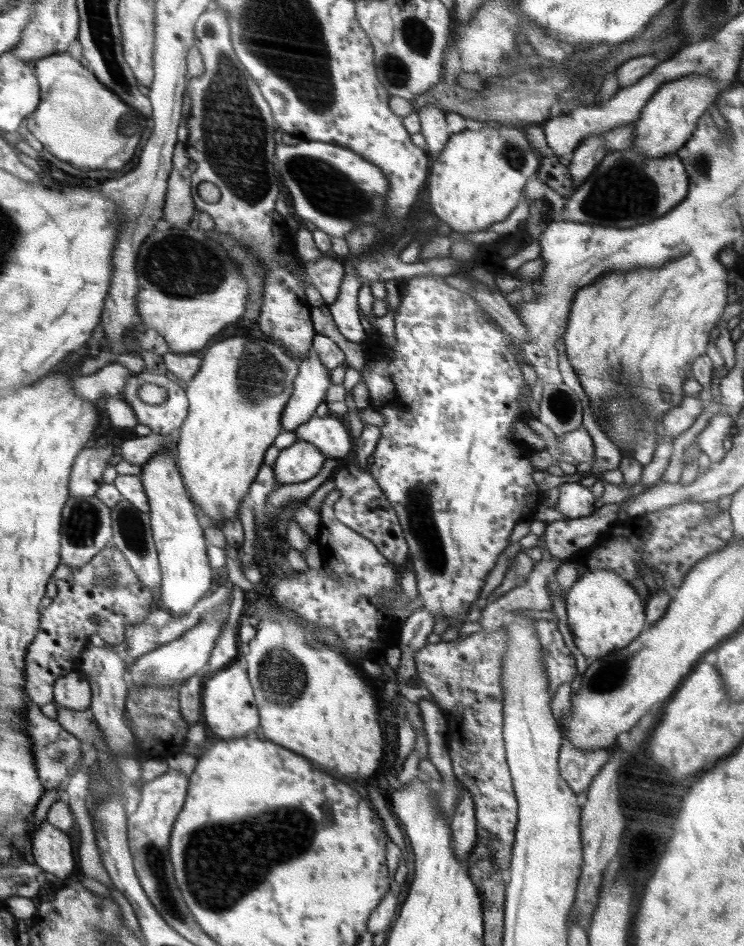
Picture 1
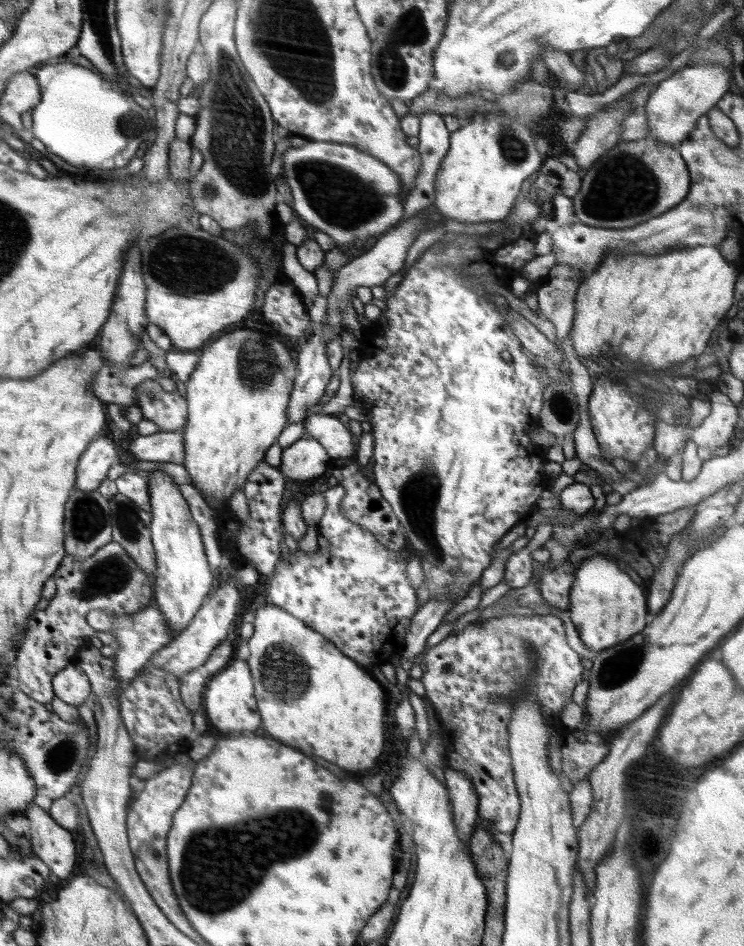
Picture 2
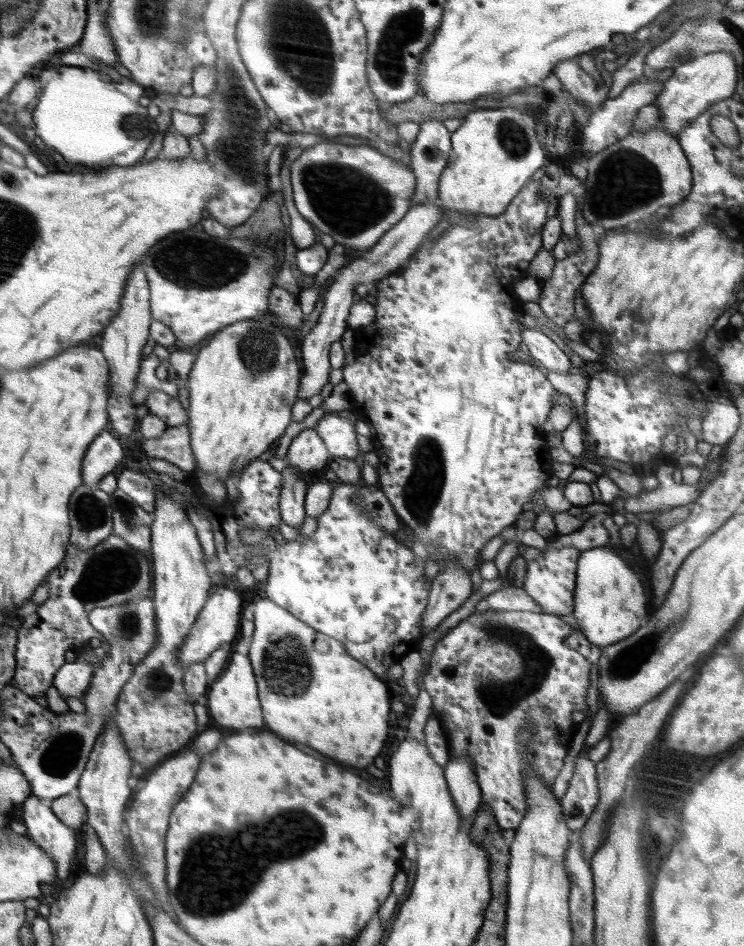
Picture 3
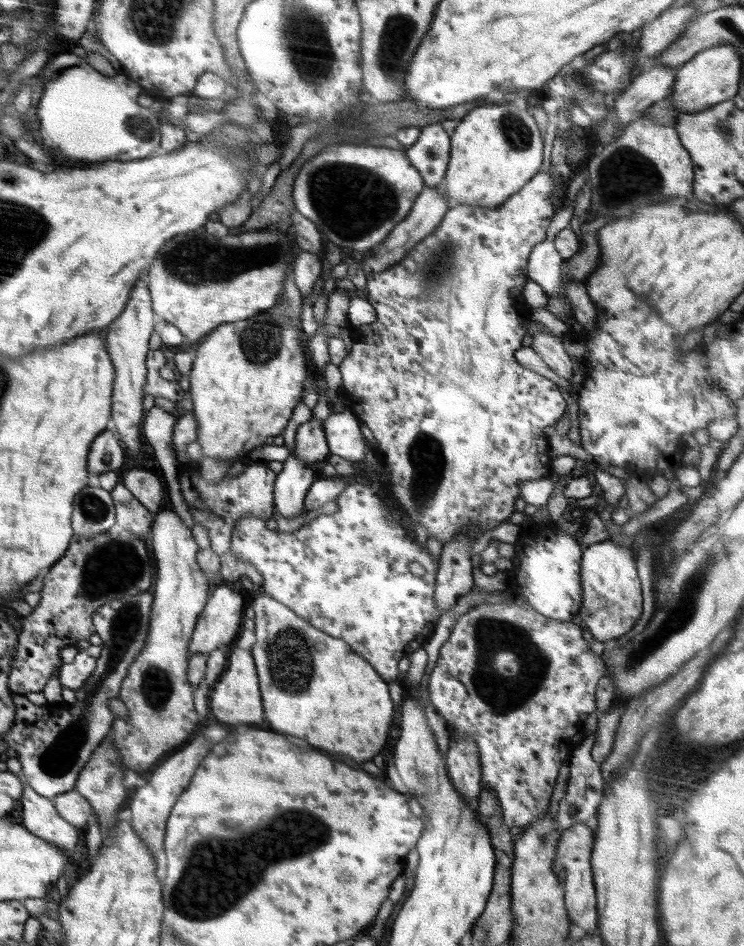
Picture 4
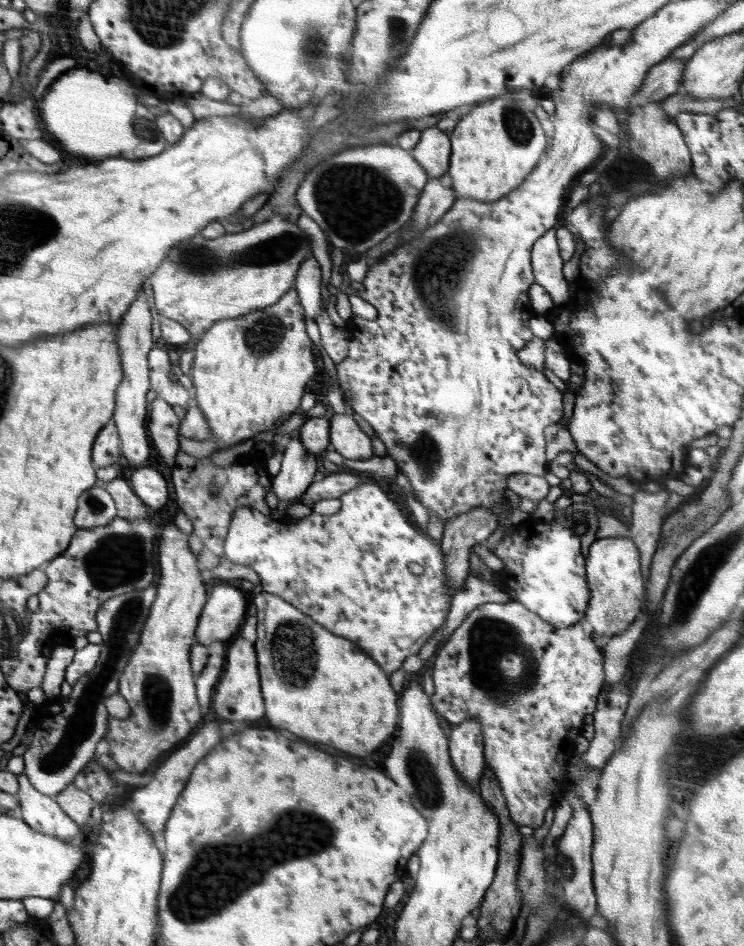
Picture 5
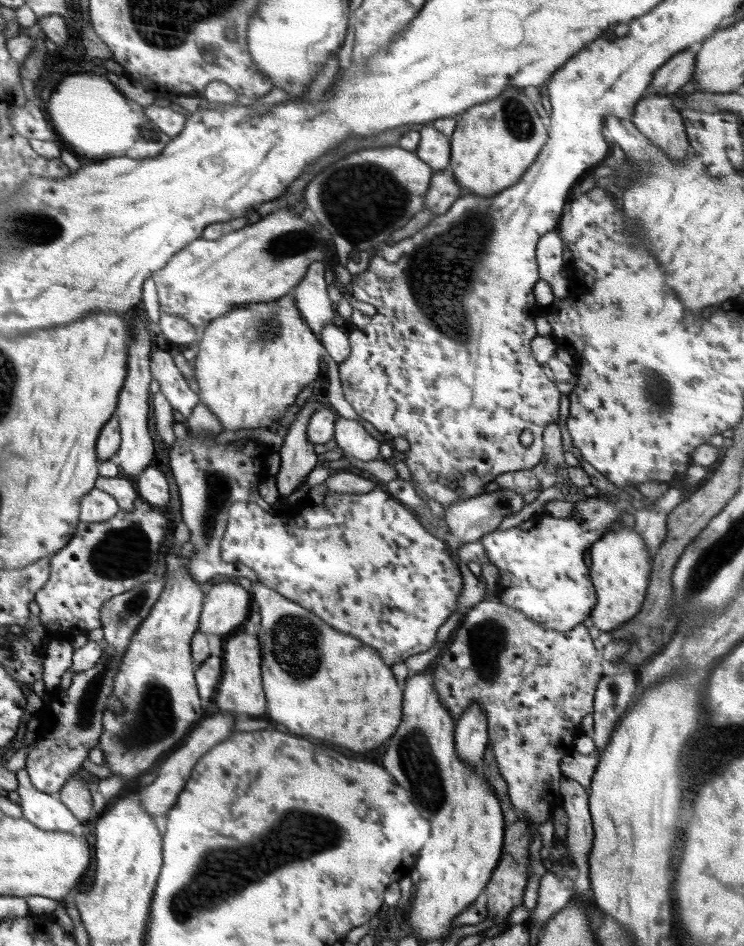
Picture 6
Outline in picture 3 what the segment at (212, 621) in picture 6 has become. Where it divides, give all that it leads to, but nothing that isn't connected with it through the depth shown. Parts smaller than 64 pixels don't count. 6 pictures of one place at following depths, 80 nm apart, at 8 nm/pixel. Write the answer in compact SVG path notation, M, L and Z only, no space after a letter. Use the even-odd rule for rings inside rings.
M217 587L214 591L214 594L206 601L204 608L201 610L201 614L197 618L197 622L192 626L192 629L189 630L188 638L180 650L180 654L176 657L180 657L182 662L182 667L189 669L190 666L194 665L194 662L205 661L208 657L220 648L221 645L230 643L230 640L236 636L238 632L238 622L240 622L240 612L242 612L242 600L240 600L240 592L231 590L230 588Z

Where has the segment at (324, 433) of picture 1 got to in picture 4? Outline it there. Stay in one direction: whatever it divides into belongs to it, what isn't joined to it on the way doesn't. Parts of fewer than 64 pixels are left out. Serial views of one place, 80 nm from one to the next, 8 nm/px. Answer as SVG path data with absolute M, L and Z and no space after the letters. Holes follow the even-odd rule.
M349 408L342 413L332 413L323 422L330 454L352 462L364 460L364 452L368 450L360 434L360 424Z

